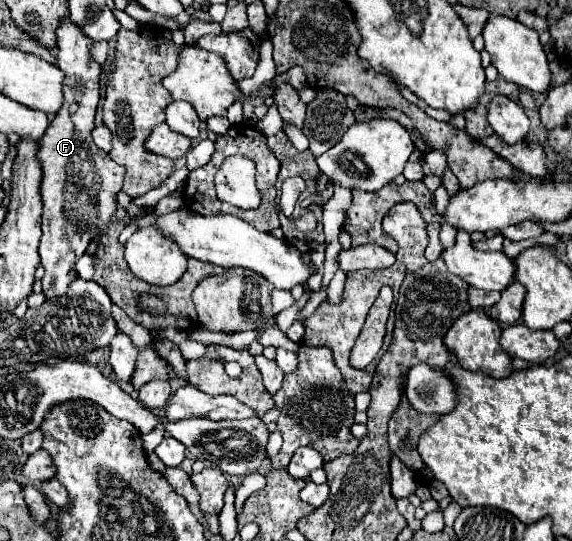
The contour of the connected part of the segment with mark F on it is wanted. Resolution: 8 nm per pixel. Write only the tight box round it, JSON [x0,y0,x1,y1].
[39,17,125,299]

